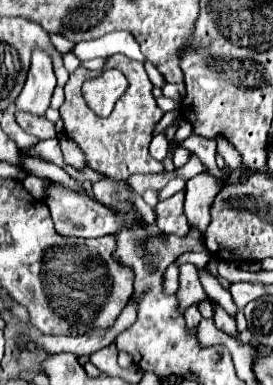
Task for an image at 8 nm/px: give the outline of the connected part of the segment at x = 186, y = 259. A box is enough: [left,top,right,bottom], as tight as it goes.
[175,250,210,268]

